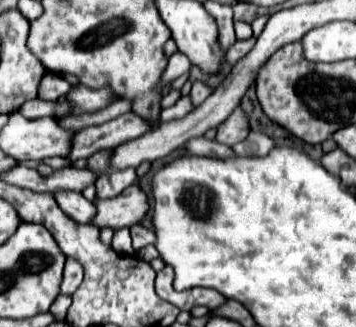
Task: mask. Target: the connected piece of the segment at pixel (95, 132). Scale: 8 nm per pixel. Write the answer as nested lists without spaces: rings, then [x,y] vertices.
[[[130,111],[126,115],[116,117],[114,121],[78,131],[74,137],[72,151],[70,151],[68,159],[72,159],[72,161],[86,159],[100,149],[118,147],[120,143],[136,139],[148,131],[150,131],[150,125],[142,117],[138,117],[134,111]]]

